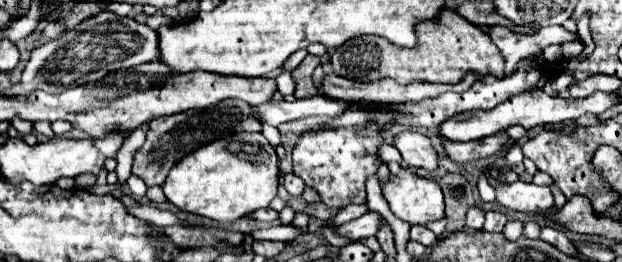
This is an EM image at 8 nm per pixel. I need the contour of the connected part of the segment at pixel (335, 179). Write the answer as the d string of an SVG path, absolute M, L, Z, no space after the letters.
M366 122L362 128L322 128L300 134L292 152L294 172L306 186L316 188L320 198L330 208L344 208L348 204L366 202L366 180L376 174L382 160L378 154L384 136L378 122Z

